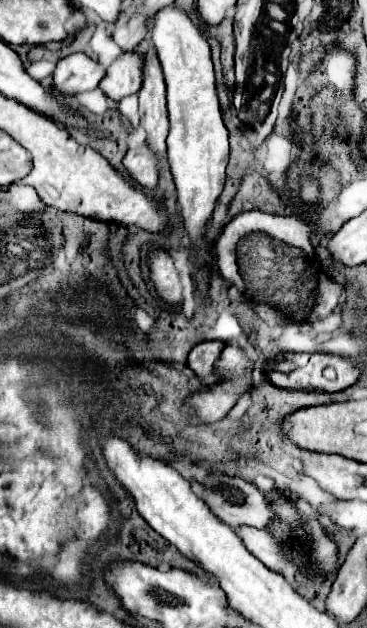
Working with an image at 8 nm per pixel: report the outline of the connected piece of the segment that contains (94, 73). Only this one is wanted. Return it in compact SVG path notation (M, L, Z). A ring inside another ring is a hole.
M74 53L56 63L52 75L52 87L64 95L76 95L98 87L106 69L84 53Z

